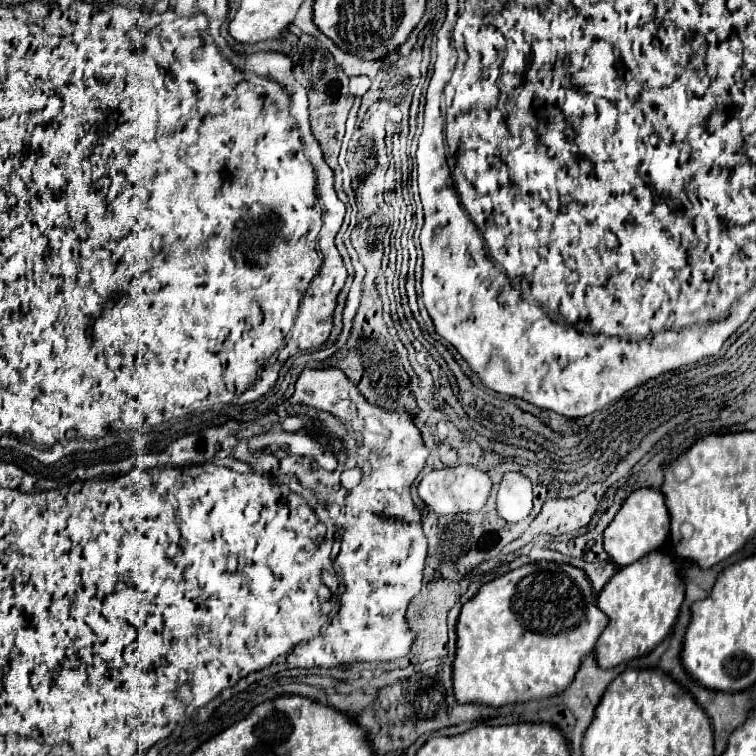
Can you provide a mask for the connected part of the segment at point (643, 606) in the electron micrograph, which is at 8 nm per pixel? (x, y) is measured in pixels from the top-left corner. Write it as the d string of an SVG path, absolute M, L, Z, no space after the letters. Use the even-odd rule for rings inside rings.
M650 552L644 558L620 568L602 588L596 604L608 616L608 626L600 634L594 658L600 668L614 668L626 660L652 652L672 630L680 604L684 600L684 582L680 580L672 558L664 552Z

